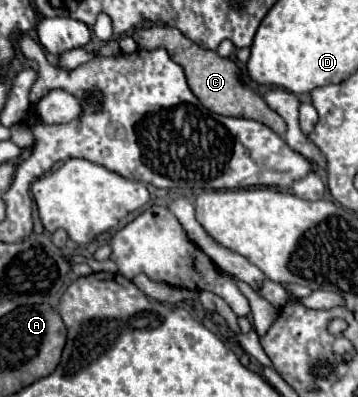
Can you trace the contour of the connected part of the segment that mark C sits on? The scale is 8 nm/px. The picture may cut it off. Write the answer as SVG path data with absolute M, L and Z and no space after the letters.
M151 25L151 27L143 27L143 29L135 29L133 39L143 49L157 49L157 47L167 49L171 59L185 69L187 83L189 83L193 95L209 111L219 113L219 115L229 115L229 117L255 119L259 123L271 127L277 135L283 135L287 131L287 123L283 121L283 117L279 117L273 109L269 109L269 105L263 101L263 97L257 95L251 87L247 87L239 79L241 77L241 69L237 67L235 61L219 57L217 51L209 51L209 49L203 49L203 47L195 45L191 39L187 39L183 33L179 33L179 29L169 27L169 25Z

